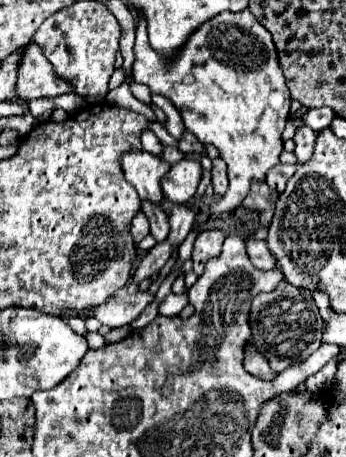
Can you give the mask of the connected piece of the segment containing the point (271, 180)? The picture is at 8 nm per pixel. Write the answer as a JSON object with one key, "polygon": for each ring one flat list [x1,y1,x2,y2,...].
{"polygon":[[278,163,278,165,274,165,274,167,266,173,266,183,268,183,274,191,282,193,284,187,286,187,286,181,294,175,294,171,296,171,296,165,282,165,282,163]]}

